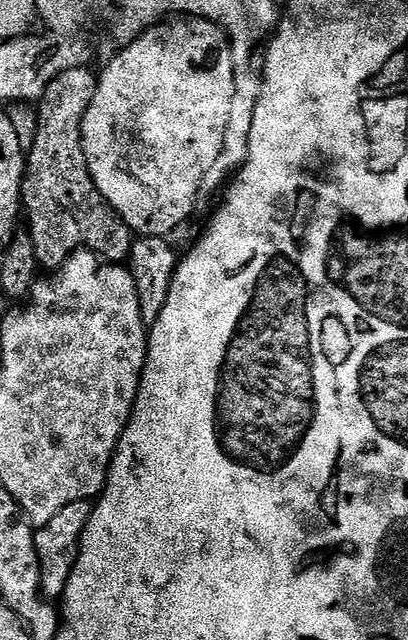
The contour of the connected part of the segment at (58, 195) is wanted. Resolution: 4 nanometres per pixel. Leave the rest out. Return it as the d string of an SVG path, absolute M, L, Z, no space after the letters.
M92 69L65 70L43 92L36 107L38 114L38 131L35 132L34 147L27 153L25 163L25 183L21 189L21 205L24 217L29 217L27 232L35 244L35 256L38 267L56 272L61 269L77 250L92 250L101 255L106 262L124 263L128 259L135 241L135 235L129 225L122 220L107 204L107 200L97 190L95 180L89 171L89 165L83 152L81 125L83 116L87 116L87 108L91 108L91 100L95 100L95 88L98 75L92 74Z

